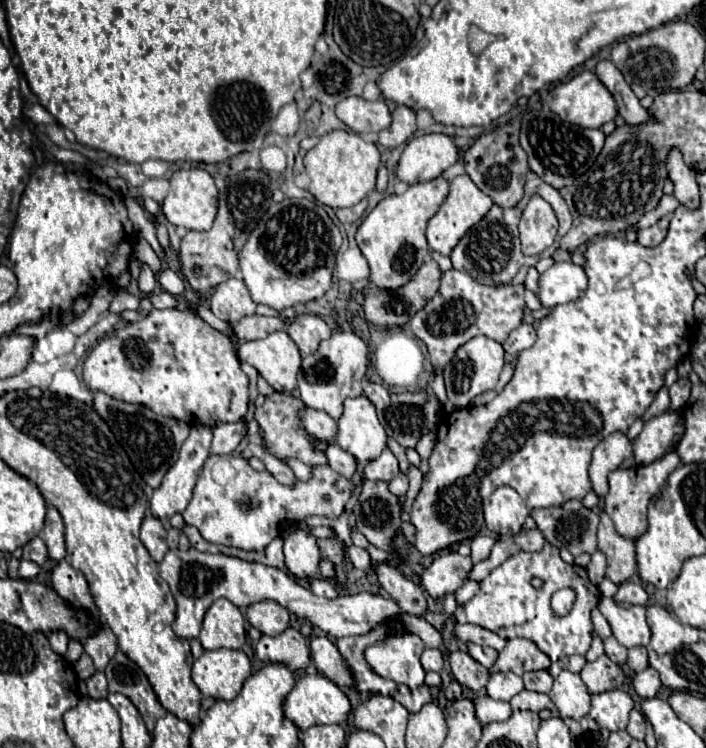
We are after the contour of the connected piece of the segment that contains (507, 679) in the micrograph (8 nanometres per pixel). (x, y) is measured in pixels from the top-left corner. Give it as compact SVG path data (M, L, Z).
M495 672L489 676L487 694L493 700L511 700L517 692L523 690L523 680L513 672Z

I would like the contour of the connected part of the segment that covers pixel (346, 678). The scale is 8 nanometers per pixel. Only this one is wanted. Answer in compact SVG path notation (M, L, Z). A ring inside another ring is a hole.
M313 636L311 638L311 656L319 672L323 672L329 680L333 680L339 686L351 686L353 678L349 668L345 666L337 646L325 638L325 636Z

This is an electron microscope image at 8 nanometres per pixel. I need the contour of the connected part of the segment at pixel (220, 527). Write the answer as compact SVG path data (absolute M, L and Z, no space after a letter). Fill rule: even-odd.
M233 454L209 456L199 472L193 498L183 512L183 520L195 526L207 542L243 550L253 550L257 546L265 548L269 540L275 538L275 528L285 532L291 524L297 524L313 514L337 518L343 512L345 502L351 498L351 490L351 480L329 466L313 468L313 478L309 482L297 480L295 488L287 488L269 472L255 472L245 458Z

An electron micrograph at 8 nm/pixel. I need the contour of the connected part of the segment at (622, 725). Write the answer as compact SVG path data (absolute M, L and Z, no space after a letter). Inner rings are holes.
M609 690L609 692L595 694L591 698L589 716L609 732L625 730L633 706L635 704L625 690Z

